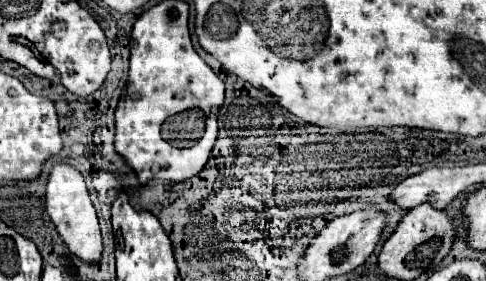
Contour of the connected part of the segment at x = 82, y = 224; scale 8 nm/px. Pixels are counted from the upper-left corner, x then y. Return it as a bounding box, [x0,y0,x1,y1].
[46,162,102,262]

